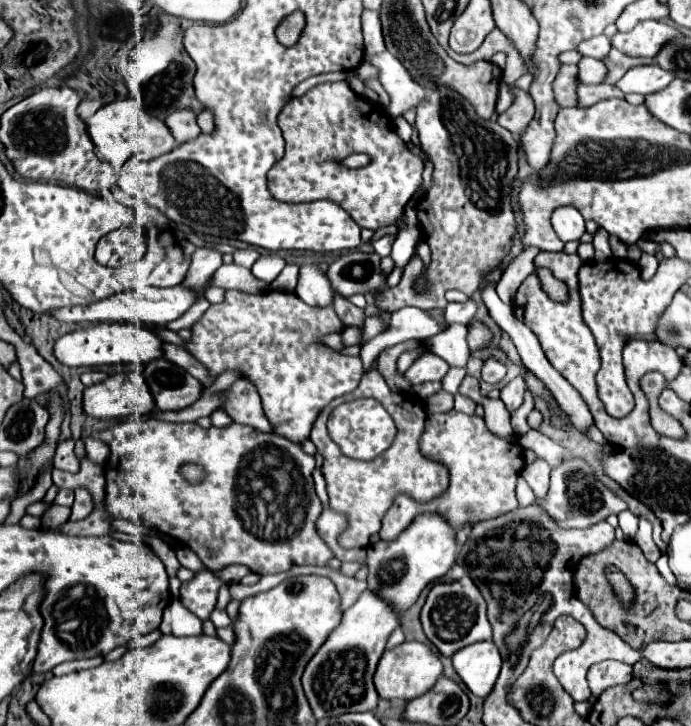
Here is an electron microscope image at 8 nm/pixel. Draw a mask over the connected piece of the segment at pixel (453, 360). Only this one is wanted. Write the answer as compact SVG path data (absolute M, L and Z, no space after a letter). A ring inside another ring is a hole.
M454 325L448 327L446 333L426 339L424 345L428 345L428 349L438 357L442 357L450 367L466 367L466 361L470 357L466 333L468 329L464 325Z

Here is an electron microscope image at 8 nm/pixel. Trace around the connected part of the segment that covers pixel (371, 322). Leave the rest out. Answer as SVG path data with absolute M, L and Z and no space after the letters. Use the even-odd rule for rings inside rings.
M380 315L367 317L362 329L362 341L360 341L360 345L364 345L366 341L370 341L370 339L381 333L383 329L384 324Z

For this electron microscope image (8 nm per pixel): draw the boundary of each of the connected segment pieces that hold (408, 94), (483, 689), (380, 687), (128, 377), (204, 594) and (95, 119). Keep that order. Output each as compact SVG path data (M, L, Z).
M384 51L366 57L366 61L380 71L380 83L390 95L390 105L388 105L390 119L402 117L408 109L416 109L418 103L424 101L424 89L412 83L412 79L404 71L404 65L394 55Z
M480 641L468 645L460 649L452 657L452 661L456 673L462 677L466 687L478 697L486 697L492 691L502 665L502 657L494 641Z
M404 641L402 645L388 649L382 655L376 675L374 675L374 685L382 699L410 701L410 699L416 699L416 697L424 695L426 691L430 691L430 687L434 687L434 683L438 681L440 675L442 675L442 661L428 645L424 645L420 641Z
M136 371L110 375L102 383L84 389L84 411L96 419L148 415L154 409L154 397L142 373Z
M210 569L198 571L194 579L182 583L180 601L200 619L208 619L218 601L218 589L224 585L220 577L216 577Z
M132 97L112 101L112 103L100 107L90 117L88 131L92 135L96 149L98 149L98 155L102 159L106 159L112 167L122 167L124 161L138 151L140 153L142 151L156 151L156 157L158 157L158 155L164 155L176 147L176 141L174 141L170 129L166 127L166 123L148 115L144 111L144 107L140 103L136 103L136 99L132 99Z

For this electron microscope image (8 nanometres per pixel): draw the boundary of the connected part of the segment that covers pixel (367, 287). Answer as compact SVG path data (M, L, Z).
M342 253L328 267L326 275L332 289L342 297L350 297L354 293L372 293L386 283L386 279L380 275L380 257L376 253Z

